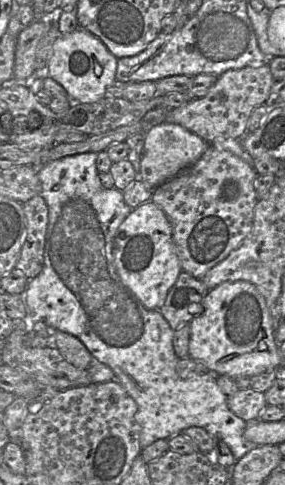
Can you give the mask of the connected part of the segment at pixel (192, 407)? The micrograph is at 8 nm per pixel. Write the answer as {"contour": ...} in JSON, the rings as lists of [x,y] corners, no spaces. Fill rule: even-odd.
{"contour":[[[88,152],[79,153],[73,156],[63,157],[51,161],[44,165],[38,172],[38,177],[41,183],[41,196],[45,200],[48,207],[48,227],[46,231],[44,265],[42,271],[32,280],[28,281],[26,289],[23,292],[24,303],[36,320],[43,321],[49,328],[68,333],[78,338],[91,353],[94,361],[107,365],[114,373],[115,380],[118,381],[126,392],[131,396],[137,405],[136,421],[140,426],[139,443],[141,448],[145,448],[158,439],[169,439],[175,434],[181,433],[184,429],[191,426],[199,426],[207,430],[214,438],[222,439],[230,448],[232,455],[236,460],[242,458],[250,450],[258,447],[255,443],[248,441],[244,437],[244,431],[247,422],[235,415],[229,408],[227,397],[217,384],[216,375],[207,372],[196,376],[182,379],[176,372],[176,365],[179,358],[176,356],[173,349],[173,334],[167,321],[163,318],[159,310],[147,309],[139,299],[129,291],[121,282],[118,273],[115,269],[113,256],[113,241],[116,232],[121,223],[130,214],[132,208],[127,205],[123,198],[122,191],[116,188],[104,188],[99,180],[96,168],[96,158],[98,153]]]}

